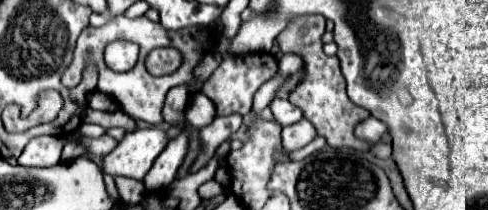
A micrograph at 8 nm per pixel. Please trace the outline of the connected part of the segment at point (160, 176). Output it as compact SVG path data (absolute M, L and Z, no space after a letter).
M181 133L177 139L169 141L167 147L161 151L161 155L155 159L153 167L149 169L149 173L143 179L145 187L151 191L151 189L163 189L169 183L173 183L175 173L183 161L185 153L187 153L187 135Z

